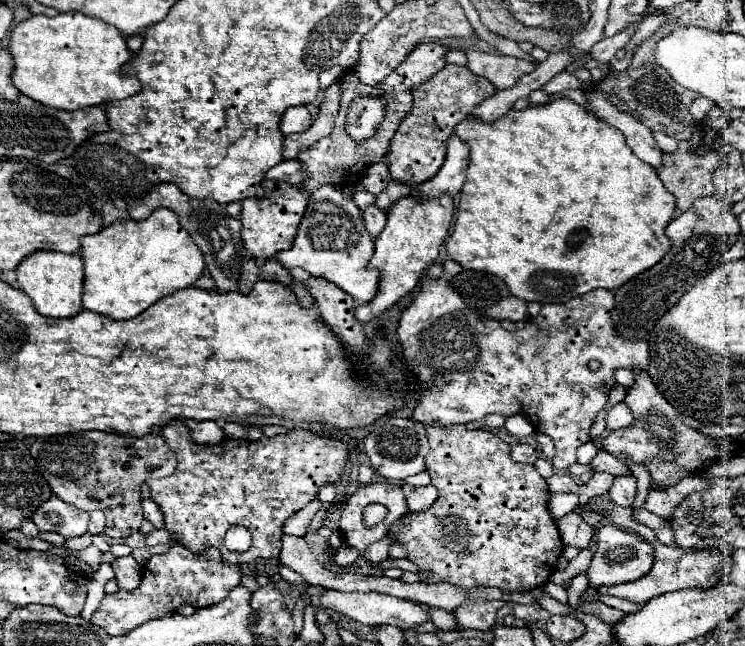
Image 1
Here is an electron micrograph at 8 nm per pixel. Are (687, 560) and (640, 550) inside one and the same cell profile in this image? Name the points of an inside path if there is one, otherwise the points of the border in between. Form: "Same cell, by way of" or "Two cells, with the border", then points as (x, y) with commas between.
Two cells, with the border (598, 588), (626, 584), (626, 582), (634, 582), (634, 580), (646, 576), (652, 569), (655, 558), (654, 546), (643, 536), (609, 523)

